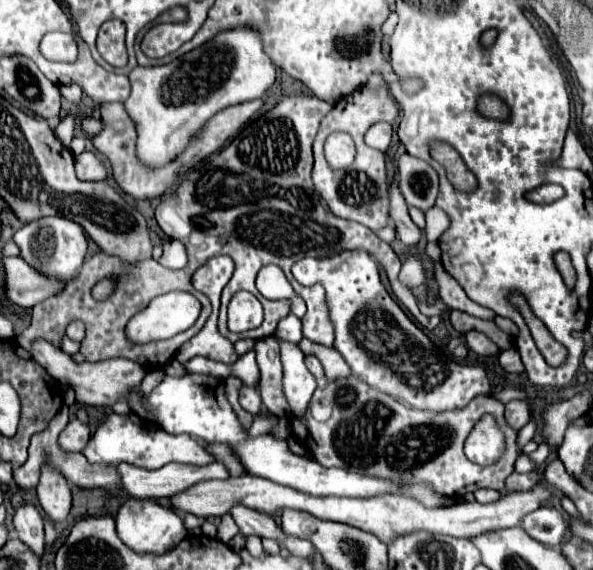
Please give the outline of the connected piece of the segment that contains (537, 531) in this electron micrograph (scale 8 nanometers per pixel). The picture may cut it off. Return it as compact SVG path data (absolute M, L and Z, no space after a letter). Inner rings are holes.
M541 506L521 520L521 528L543 546L561 548L569 532L569 518L561 508Z

